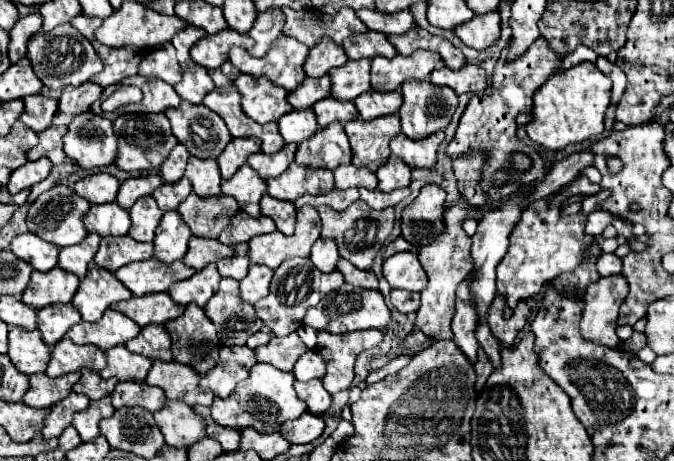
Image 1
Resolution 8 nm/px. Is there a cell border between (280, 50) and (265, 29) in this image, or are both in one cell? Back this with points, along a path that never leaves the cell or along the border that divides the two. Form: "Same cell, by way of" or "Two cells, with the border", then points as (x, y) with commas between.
Two cells, with the border (248, 50), (248, 52), (253, 57), (263, 57), (263, 55), (265, 55), (265, 53), (270, 49), (270, 46), (282, 34)

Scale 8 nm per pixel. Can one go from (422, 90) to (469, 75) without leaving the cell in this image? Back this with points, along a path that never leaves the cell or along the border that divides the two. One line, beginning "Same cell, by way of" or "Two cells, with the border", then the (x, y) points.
Two cells, with the border (429, 79), (435, 85), (450, 87), (458, 96)

